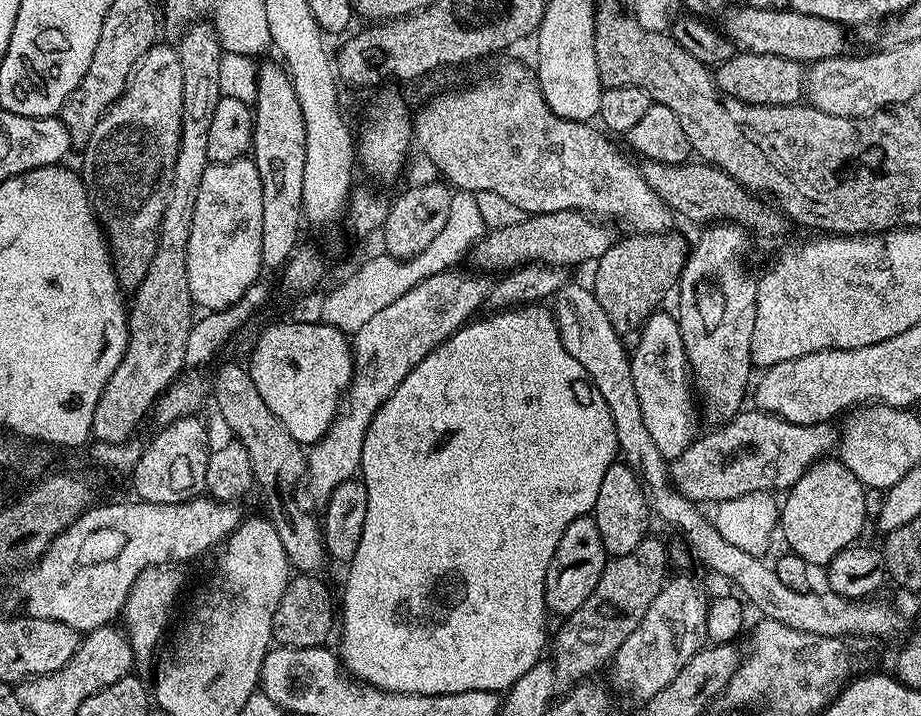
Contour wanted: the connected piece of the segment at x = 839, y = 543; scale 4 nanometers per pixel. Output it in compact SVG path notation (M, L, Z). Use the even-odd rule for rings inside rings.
M820 458L815 462L809 464L807 470L802 474L802 478L798 478L798 482L793 488L787 489L786 495L788 496L785 500L782 500L782 507L778 512L778 528L782 533L784 531L784 540L788 543L787 547L794 554L798 554L805 560L805 562L809 566L816 566L816 564L820 564L820 566L827 566L830 561L835 558L835 556L843 550L843 548L850 548L853 544L857 543L861 539L860 536L864 532L864 515L868 512L868 504L864 501L864 495L866 495L866 489L863 484L860 483L860 479L858 479L850 469L844 464L844 461L839 458L833 458L833 460L828 460L832 458Z

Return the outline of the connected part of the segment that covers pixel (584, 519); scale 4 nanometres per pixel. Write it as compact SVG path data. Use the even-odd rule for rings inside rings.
M589 514L574 518L566 530L562 530L562 538L558 538L558 546L554 546L554 558L550 558L550 566L544 579L544 606L549 613L557 612L560 618L574 614L586 598L590 598L594 586L598 586L598 578L602 578L602 570L608 565L610 557L604 549L602 534L598 534L598 522L595 515Z

